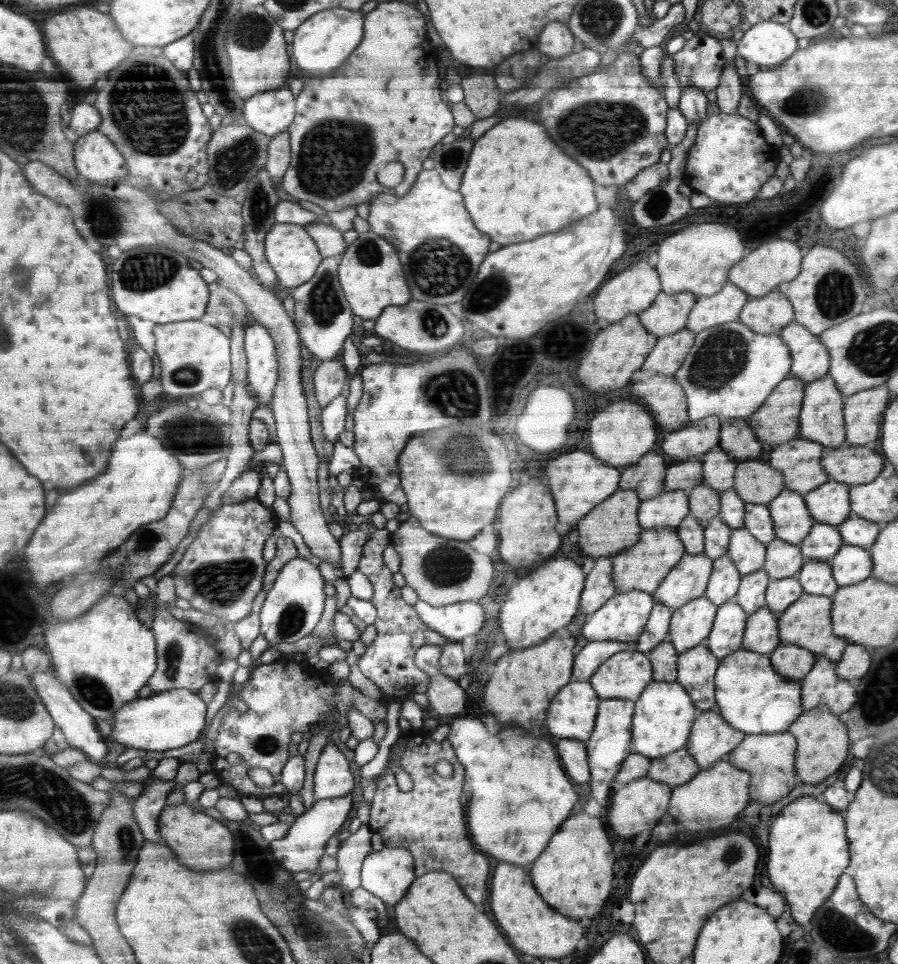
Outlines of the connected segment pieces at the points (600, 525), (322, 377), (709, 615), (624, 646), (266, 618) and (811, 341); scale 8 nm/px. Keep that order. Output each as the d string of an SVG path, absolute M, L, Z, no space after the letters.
M618 489L614 495L610 495L584 516L576 524L579 532L578 547L584 556L590 556L595 561L604 556L613 558L638 543L644 530L638 519L641 502L639 493L635 490Z
M342 360L323 362L316 369L313 383L320 408L324 408L336 396L340 395L349 378L350 374L346 371Z
M706 595L687 602L673 611L665 640L672 644L678 655L699 646L714 626L718 605Z
M592 640L580 650L574 663L573 680L587 682L599 670L598 667L617 653L637 650L638 642L624 643L620 640Z
M300 556L292 558L282 566L258 614L262 629L260 634L269 644L298 642L300 638L313 632L322 616L326 600L322 577L323 574L318 572L316 565Z
M796 322L787 324L780 335L791 349L791 376L798 376L800 380L810 383L827 374L831 362L829 349L819 335Z

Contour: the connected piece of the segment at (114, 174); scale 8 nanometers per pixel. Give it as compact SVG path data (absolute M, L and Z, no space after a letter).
M89 132L74 139L74 144L75 168L80 177L100 184L128 177L126 158L106 133Z

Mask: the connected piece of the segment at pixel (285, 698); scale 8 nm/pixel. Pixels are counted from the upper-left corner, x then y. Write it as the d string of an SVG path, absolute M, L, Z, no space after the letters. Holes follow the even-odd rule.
M277 662L258 666L250 674L244 685L235 687L231 698L239 695L248 706L247 712L240 713L236 708L229 708L216 737L214 756L219 765L213 770L219 778L220 784L228 784L243 796L269 796L274 794L286 795L283 784L279 784L282 766L288 760L288 744L294 732L306 732L312 725L322 722L332 722L332 704L341 716L348 718L351 704L369 720L379 719L386 722L386 704L382 698L374 699L363 695L351 686L344 678L308 678L304 670L292 670L292 662ZM228 754L240 754L242 763L231 765L223 763ZM266 768L274 777L274 784L270 788L260 788L248 777L248 769Z

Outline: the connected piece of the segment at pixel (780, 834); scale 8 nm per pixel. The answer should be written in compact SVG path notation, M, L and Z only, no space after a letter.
M804 796L788 804L770 828L768 876L772 887L786 898L794 920L804 926L812 920L824 900L835 890L848 866L846 817L821 799Z

